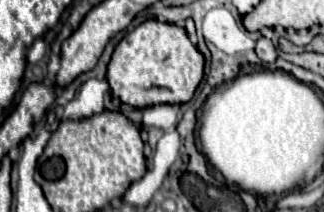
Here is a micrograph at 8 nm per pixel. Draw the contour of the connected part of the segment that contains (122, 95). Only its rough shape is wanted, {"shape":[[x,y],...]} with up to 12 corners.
{"shape":[[145,20],[117,44],[111,94],[189,102],[203,56],[181,26]]}

